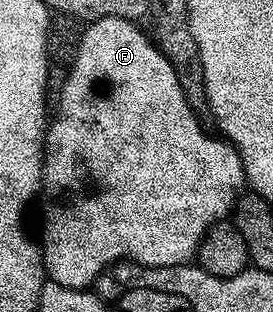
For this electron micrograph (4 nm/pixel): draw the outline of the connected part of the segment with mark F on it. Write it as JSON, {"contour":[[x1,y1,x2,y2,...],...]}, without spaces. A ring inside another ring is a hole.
{"contour":[[120,17,97,19,84,28,75,62,69,66,68,73,71,74,68,75,67,82,59,93,59,110,56,113,54,110,45,130,41,186,41,198,43,197,41,252,46,276,61,287,87,289,94,286,99,276,116,261,136,261,153,267,188,264,198,254,201,239,207,234,209,227,224,220,232,212,245,185,243,164,237,150,222,136,210,137,203,130,203,125,199,122,202,121,200,114,191,110,191,104,185,99,185,91,181,91,181,83,177,83,177,75,173,67,169,67,169,59,165,59,165,55,154,40,146,32,143,34,139,28,136,22,126,21]]}

